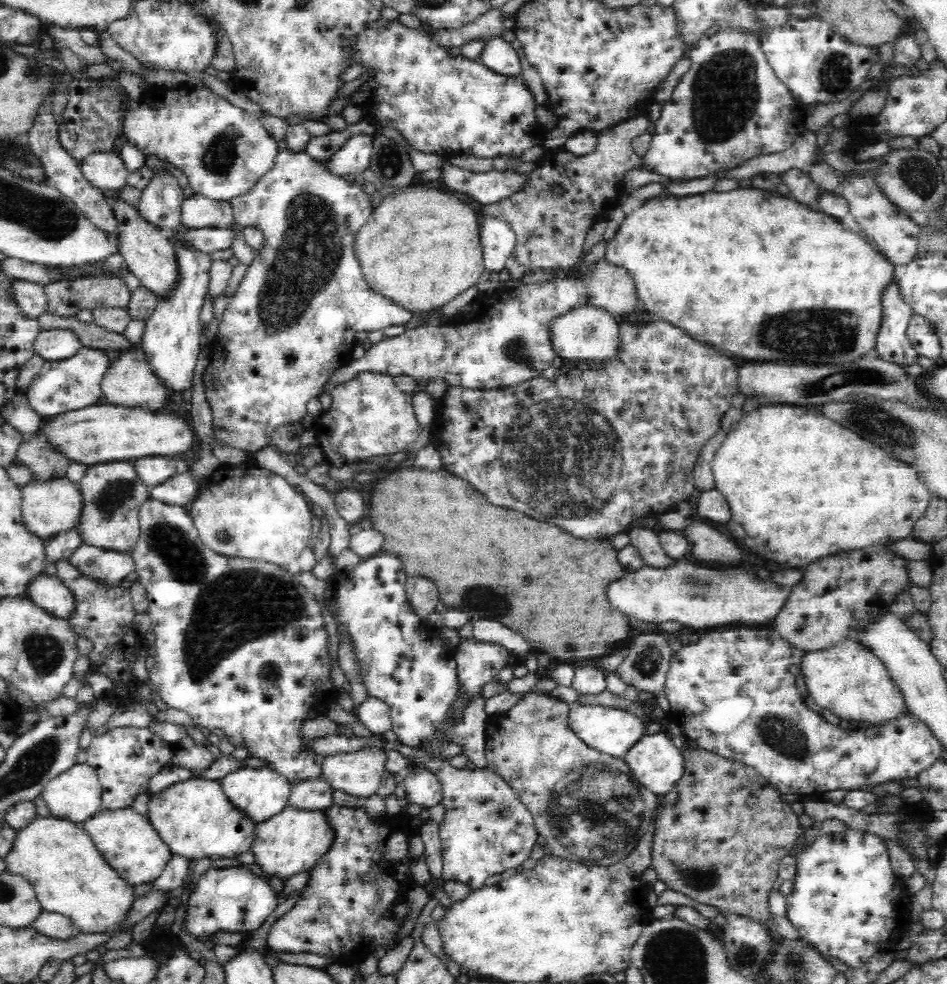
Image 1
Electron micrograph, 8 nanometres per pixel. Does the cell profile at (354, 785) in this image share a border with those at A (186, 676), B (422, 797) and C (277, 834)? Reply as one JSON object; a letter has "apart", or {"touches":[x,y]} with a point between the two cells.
{"A":{"touches":[322,766]},"B":"apart","C":"apart"}

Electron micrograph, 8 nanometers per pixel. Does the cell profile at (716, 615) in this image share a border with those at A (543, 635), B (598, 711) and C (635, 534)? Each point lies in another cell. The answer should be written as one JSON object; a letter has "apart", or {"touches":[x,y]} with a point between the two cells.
{"A":{"touches":[609,597]},"B":"apart","C":{"touches":[658,566]}}

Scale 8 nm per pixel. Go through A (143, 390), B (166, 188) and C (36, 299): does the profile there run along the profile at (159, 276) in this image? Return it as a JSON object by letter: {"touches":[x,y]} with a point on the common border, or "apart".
{"A":"apart","B":{"touches":[149,222]},"C":"apart"}

